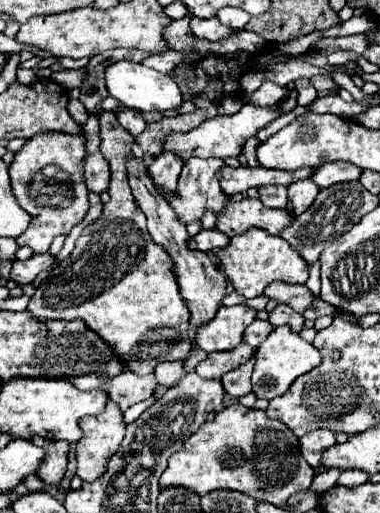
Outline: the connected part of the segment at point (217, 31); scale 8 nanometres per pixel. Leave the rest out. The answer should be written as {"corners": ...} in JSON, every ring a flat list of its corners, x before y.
{"corners":[[216,16,210,18,210,20,194,18,194,20,190,22,190,26,192,26,192,34,194,34,194,36,204,38,204,40,216,40,216,42,226,40,226,38,242,32,242,30,230,30,228,26,222,26]]}

